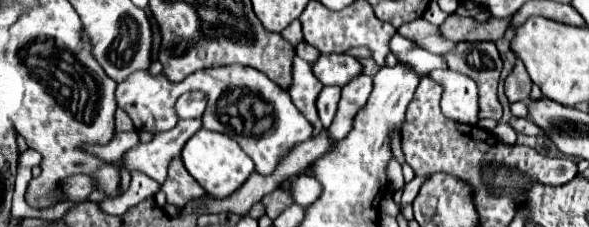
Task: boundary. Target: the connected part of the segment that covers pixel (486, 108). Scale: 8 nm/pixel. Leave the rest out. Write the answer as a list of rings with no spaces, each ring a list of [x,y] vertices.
[[[458,43],[456,49],[446,55],[446,61],[448,61],[450,69],[460,71],[476,81],[478,91],[480,91],[480,119],[492,117],[492,119],[500,121],[502,105],[498,101],[498,79],[500,79],[500,71],[502,71],[502,59],[500,59],[496,45],[494,43]]]

